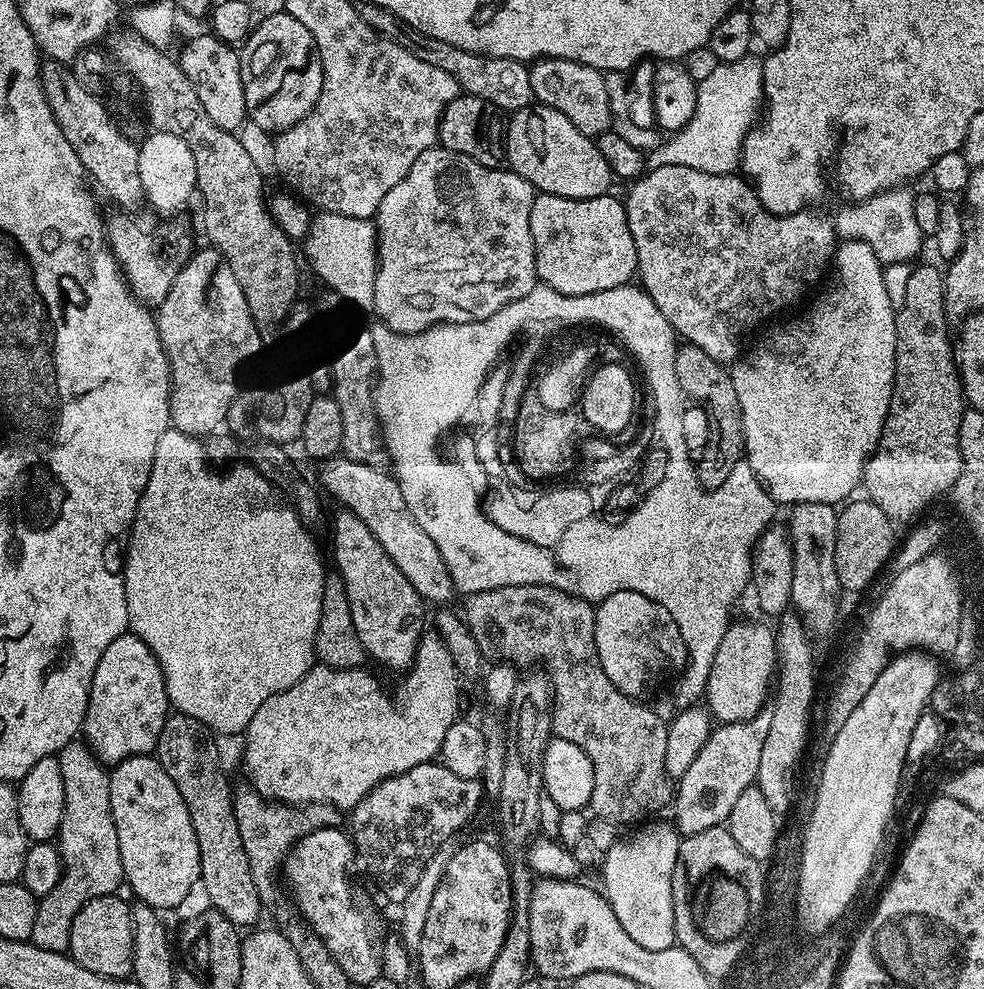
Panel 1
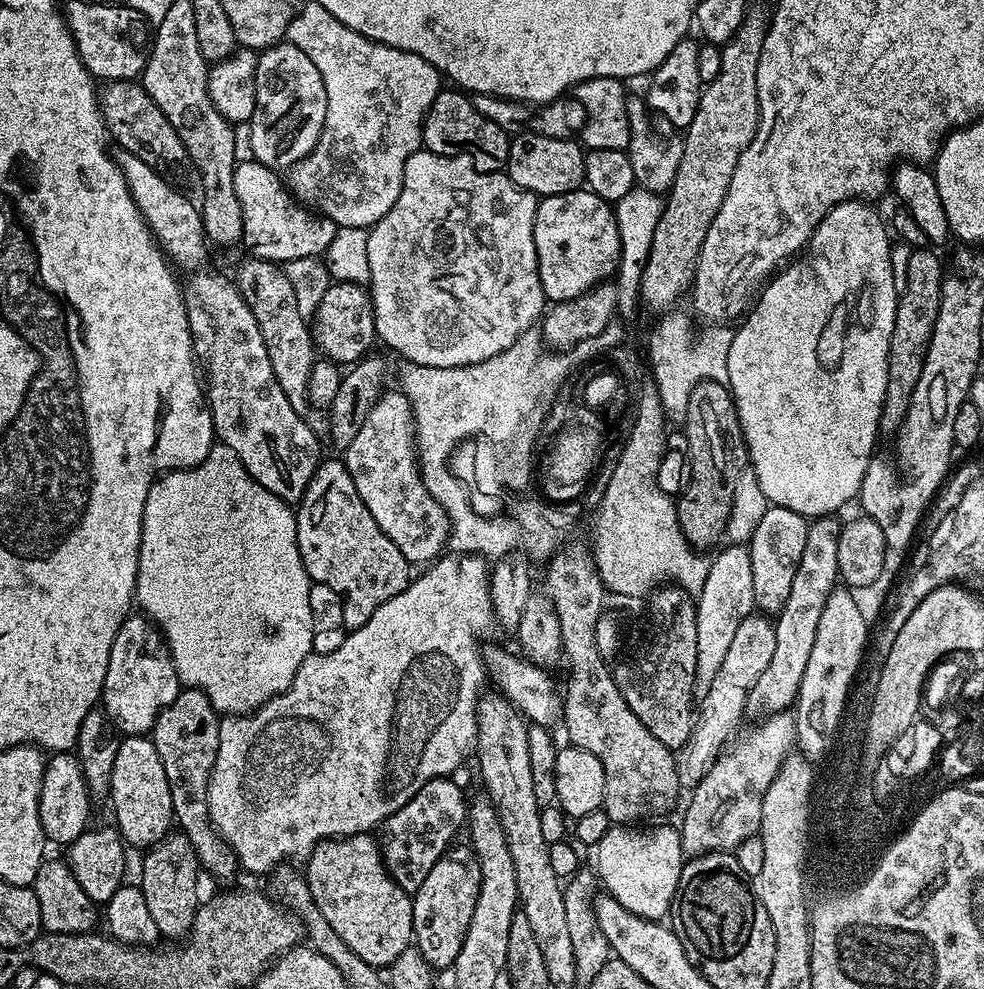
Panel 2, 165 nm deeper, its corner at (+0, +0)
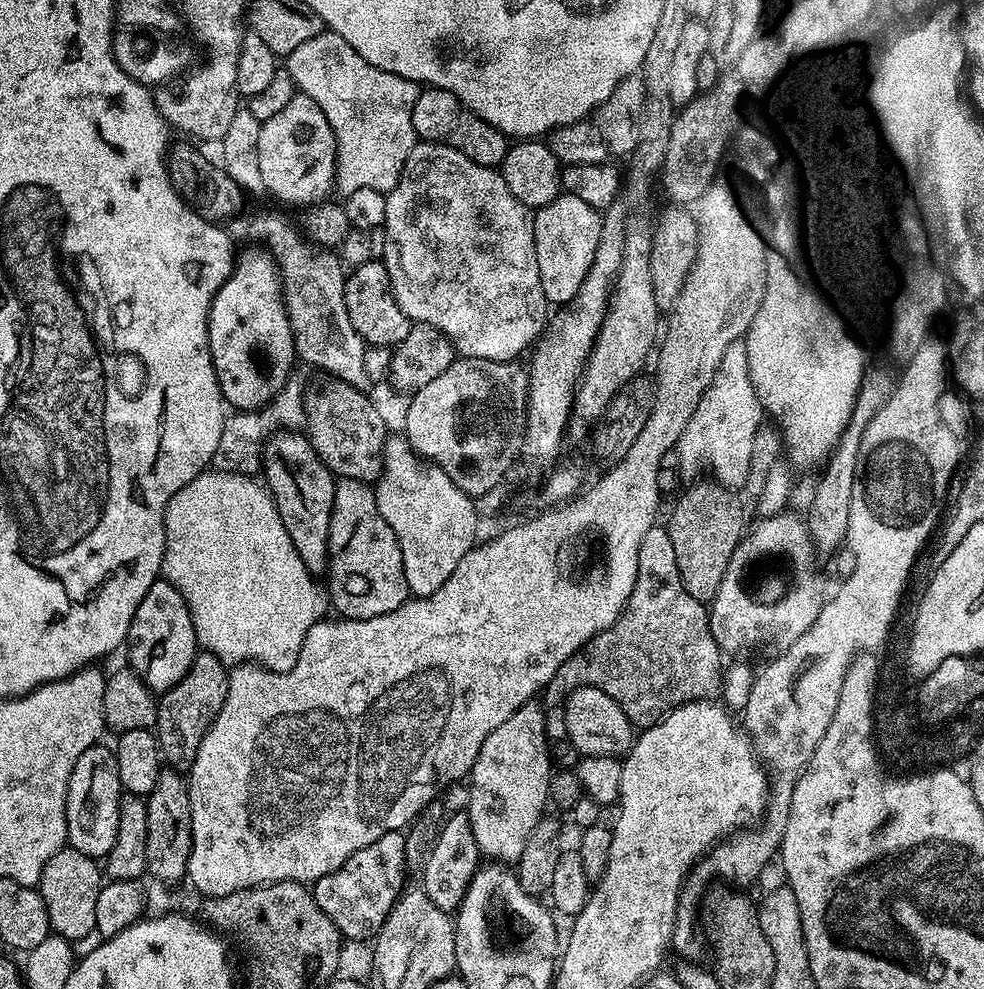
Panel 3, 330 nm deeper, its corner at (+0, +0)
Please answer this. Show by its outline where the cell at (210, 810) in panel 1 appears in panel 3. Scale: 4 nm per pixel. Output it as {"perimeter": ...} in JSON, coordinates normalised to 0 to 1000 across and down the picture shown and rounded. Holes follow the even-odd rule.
{"perimeter":[[[206,657],[200,658],[193,677],[189,677],[189,686],[185,686],[185,690],[162,705],[157,739],[159,753],[163,756],[163,763],[170,776],[177,777],[184,783],[190,782],[195,776],[209,738],[217,726],[222,726],[226,710],[230,710],[232,680],[233,676],[221,663]]]}

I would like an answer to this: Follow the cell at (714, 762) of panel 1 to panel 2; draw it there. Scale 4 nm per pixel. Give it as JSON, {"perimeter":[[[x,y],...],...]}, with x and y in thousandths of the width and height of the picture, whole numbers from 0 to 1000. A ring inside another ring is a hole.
{"perimeter":[[[842,520],[826,525],[821,532],[819,552],[816,553],[815,566],[807,579],[803,603],[788,624],[788,656],[778,677],[770,684],[760,700],[759,719],[784,722],[804,717],[815,694],[815,681],[819,681],[819,668],[827,654],[828,638],[835,623],[835,615],[842,600],[852,586],[852,540],[856,530],[849,521]]]}

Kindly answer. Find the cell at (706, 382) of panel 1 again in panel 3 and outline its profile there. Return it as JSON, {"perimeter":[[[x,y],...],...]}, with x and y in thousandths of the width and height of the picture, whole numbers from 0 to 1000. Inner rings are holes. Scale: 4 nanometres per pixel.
{"perimeter":[[[714,485],[690,498],[691,507],[684,512],[683,523],[677,527],[677,533],[685,550],[685,564],[689,564],[689,580],[693,580],[697,601],[710,611],[720,613],[730,601],[730,593],[734,593],[738,572],[756,543],[758,529],[749,498],[731,487]]]}

